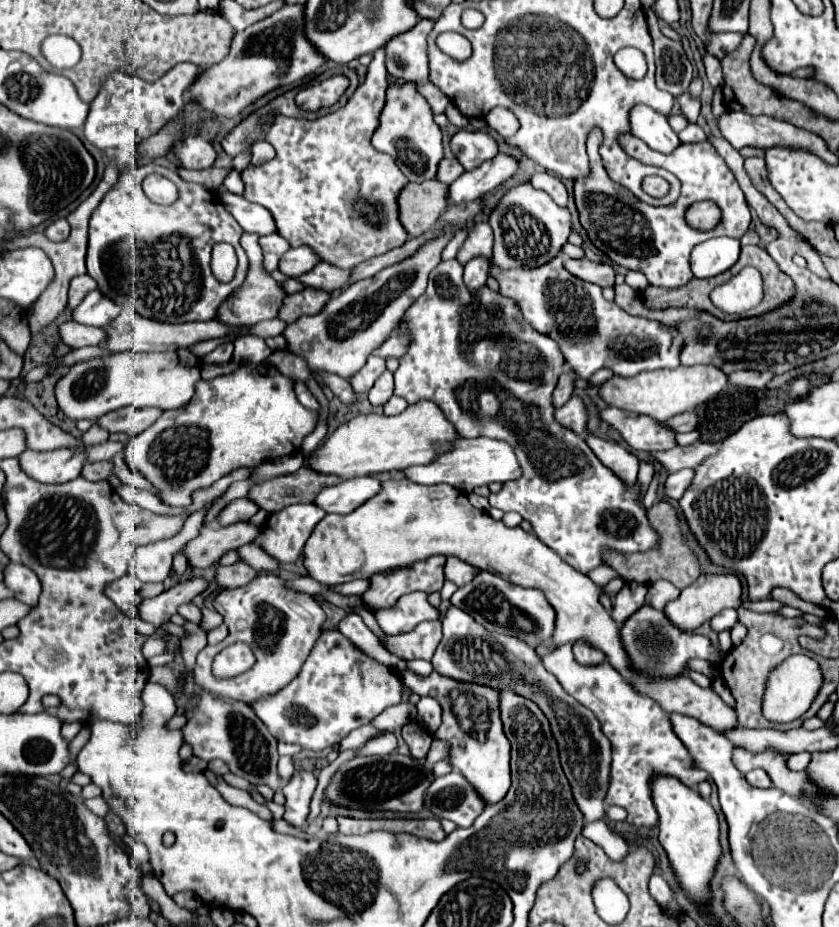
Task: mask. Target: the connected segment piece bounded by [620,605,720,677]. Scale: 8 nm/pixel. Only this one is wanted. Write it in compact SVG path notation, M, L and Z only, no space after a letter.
M644 605L620 629L624 649L638 671L642 673L646 671L646 675L654 675L654 677L668 677L668 675L672 677L686 671L688 659L698 657L706 661L720 661L720 653L714 653L714 647L708 637L700 637L696 633L684 633L676 629L662 613L664 611Z

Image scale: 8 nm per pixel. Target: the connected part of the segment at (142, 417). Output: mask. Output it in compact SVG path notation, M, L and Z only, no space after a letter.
M122 407L118 411L102 415L96 423L106 429L108 433L126 433L130 439L142 433L158 419L162 409L146 407L146 409L134 409L134 407Z

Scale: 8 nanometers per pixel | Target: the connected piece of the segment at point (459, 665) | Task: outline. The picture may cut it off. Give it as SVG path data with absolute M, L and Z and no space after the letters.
M454 605L448 609L442 627L444 637L432 657L434 669L440 675L458 679L462 683L482 683L498 691L514 691L516 695L524 695L526 699L534 701L550 721L552 735L558 741L562 769L572 785L576 805L584 813L586 821L602 819L606 809L604 797L610 779L610 741L602 735L596 717L562 689L558 679L544 669L536 651L524 641L486 631L468 613Z

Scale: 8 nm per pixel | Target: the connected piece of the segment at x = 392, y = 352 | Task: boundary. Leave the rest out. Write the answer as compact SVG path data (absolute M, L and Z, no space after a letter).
M392 333L390 339L386 339L386 343L382 343L378 349L376 349L376 355L378 357L396 357L396 359L402 359L402 355L406 353L410 345L410 335L408 333Z

